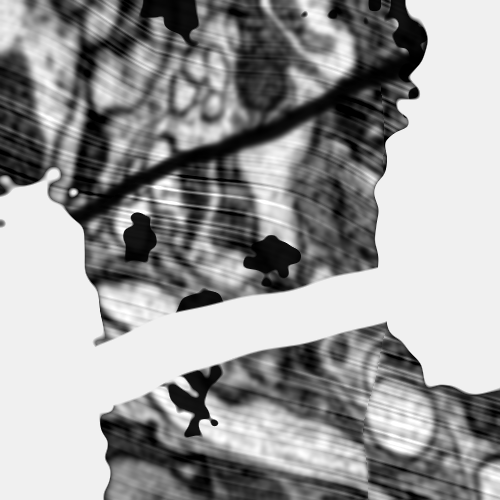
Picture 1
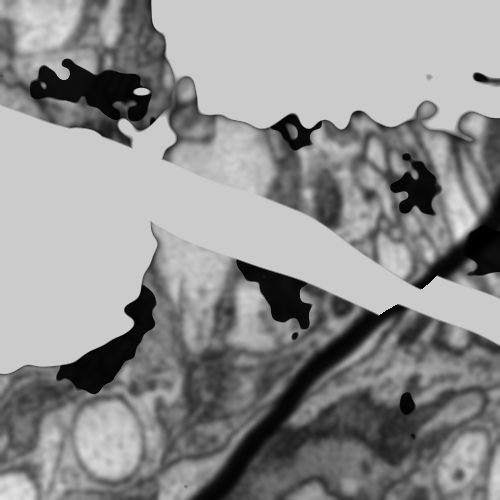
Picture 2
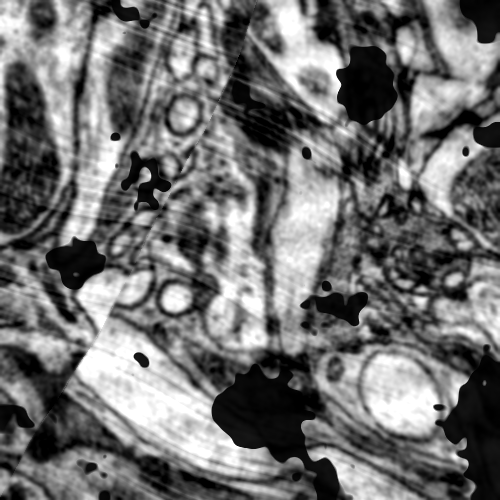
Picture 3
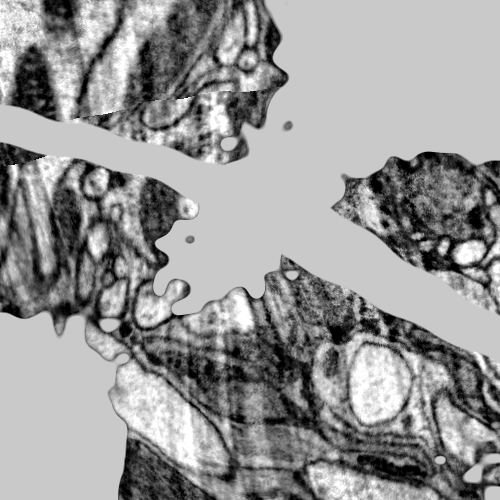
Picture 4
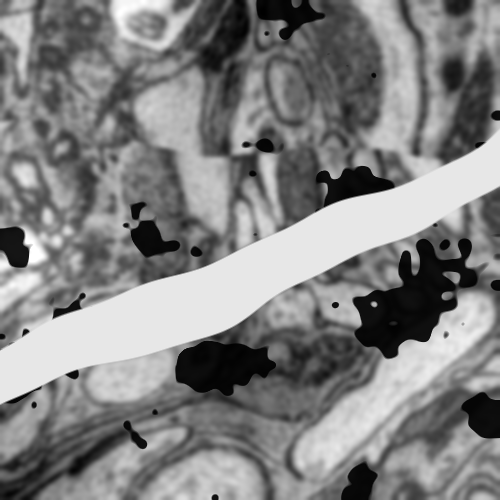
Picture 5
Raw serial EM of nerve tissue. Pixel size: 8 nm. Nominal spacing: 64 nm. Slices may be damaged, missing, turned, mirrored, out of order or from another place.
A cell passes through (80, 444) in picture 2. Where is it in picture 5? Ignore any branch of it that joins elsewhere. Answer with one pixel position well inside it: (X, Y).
(128, 376)

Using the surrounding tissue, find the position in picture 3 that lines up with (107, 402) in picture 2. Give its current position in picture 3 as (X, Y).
(392, 366)

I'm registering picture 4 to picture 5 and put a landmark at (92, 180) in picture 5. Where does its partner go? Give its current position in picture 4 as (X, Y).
(393, 183)

